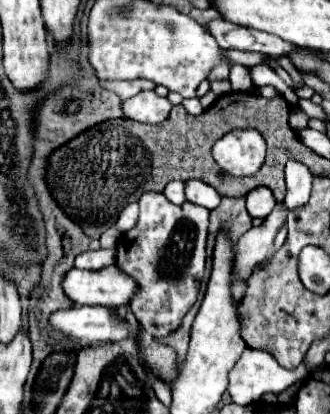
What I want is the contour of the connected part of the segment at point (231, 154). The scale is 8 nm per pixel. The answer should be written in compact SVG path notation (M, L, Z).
M236 129L218 139L212 153L224 171L236 177L246 177L254 175L256 169L262 167L266 143L256 129Z

